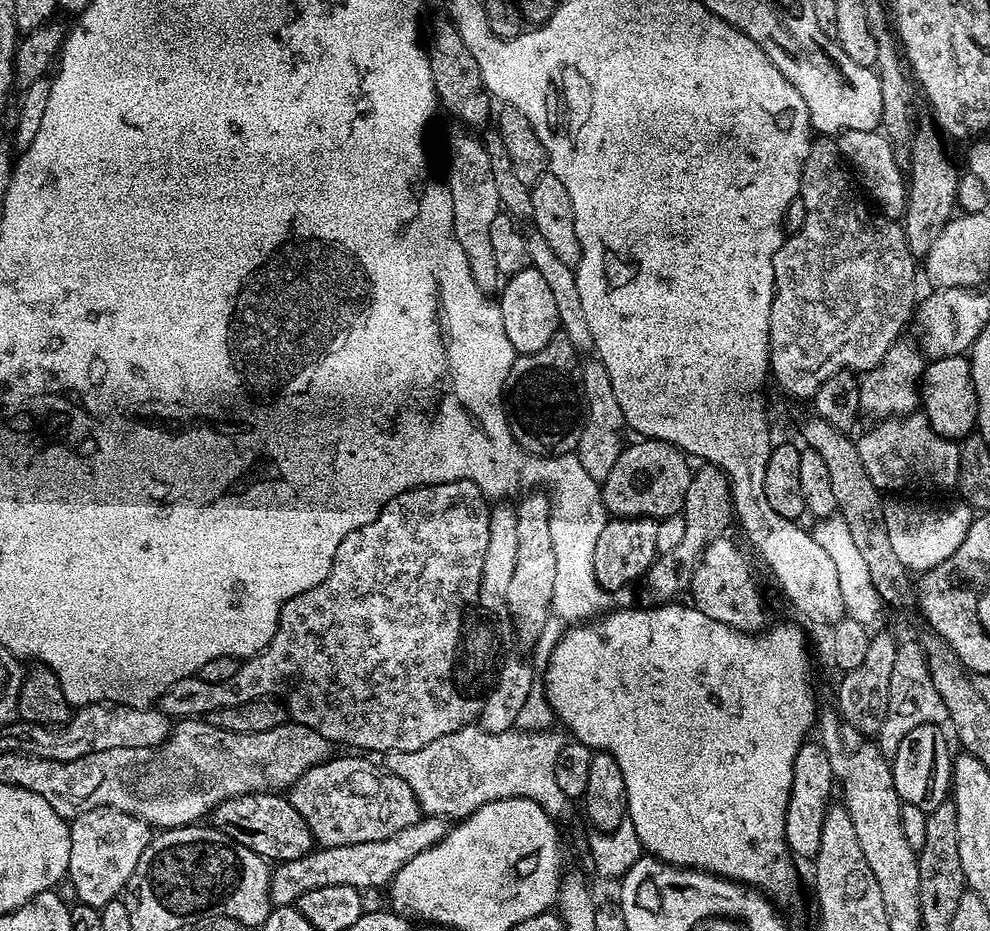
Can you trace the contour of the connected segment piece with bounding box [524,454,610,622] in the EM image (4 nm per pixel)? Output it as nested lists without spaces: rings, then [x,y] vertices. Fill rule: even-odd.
[[[560,454],[555,458],[536,457],[536,468],[528,472],[524,482],[525,485],[535,485],[539,480],[545,484],[545,489],[552,488],[550,499],[552,509],[550,510],[550,530],[554,542],[554,594],[552,595],[552,608],[560,616],[570,616],[572,621],[580,622],[585,619],[584,614],[588,610],[588,584],[596,584],[594,574],[594,545],[598,543],[598,534],[606,526],[610,513],[604,507],[601,485],[590,474],[586,474],[586,466],[574,454]]]

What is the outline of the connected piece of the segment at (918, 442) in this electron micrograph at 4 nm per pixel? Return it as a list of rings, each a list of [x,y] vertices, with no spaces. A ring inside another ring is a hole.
[[[915,412],[905,417],[890,418],[874,424],[866,434],[857,439],[857,448],[862,464],[870,475],[871,481],[881,491],[894,490],[896,488],[924,488],[926,490],[952,489],[957,485],[958,466],[960,465],[960,447],[944,436],[940,436],[933,430],[927,416]]]

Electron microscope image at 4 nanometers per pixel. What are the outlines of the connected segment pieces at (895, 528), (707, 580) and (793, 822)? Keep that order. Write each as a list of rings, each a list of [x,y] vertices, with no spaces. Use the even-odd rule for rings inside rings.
[[[888,500],[884,505],[884,525],[890,534],[890,546],[913,573],[923,574],[946,562],[954,554],[957,541],[966,538],[974,519],[973,509],[963,502],[956,504],[911,504],[908,500]]]
[[[719,536],[709,539],[704,545],[700,563],[692,575],[691,603],[699,612],[706,614],[706,618],[714,618],[738,632],[751,633],[753,630],[763,629],[766,624],[764,604],[760,601],[760,592],[756,589],[755,582],[752,581],[752,572],[740,554],[739,546],[734,541]]]
[[[819,742],[801,744],[794,758],[794,774],[790,786],[790,798],[786,806],[786,840],[789,853],[793,857],[801,856],[802,859],[811,861],[818,854],[822,846],[822,822],[833,799],[831,798],[832,784],[834,788],[830,758],[823,744]]]

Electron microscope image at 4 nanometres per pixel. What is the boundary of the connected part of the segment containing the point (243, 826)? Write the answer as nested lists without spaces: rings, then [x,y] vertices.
[[[268,790],[236,794],[215,805],[215,816],[215,827],[269,862],[296,860],[313,851],[312,831],[308,829],[298,810],[294,810],[294,806],[283,795]]]

